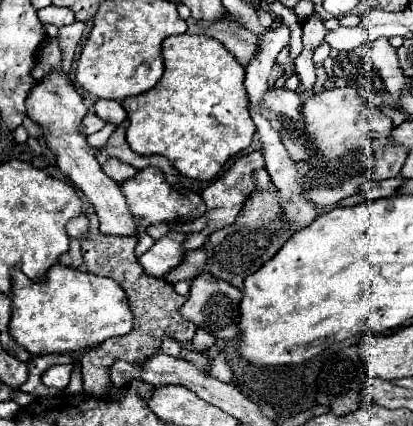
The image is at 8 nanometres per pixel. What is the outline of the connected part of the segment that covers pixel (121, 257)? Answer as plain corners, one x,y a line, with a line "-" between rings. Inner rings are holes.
98,231
90,233
90,237
86,241
82,241
82,253
84,253
84,263
86,263
88,271
94,275
114,279
126,291
130,307
132,307
132,315
134,315
134,329
128,335
118,337
118,339
106,339
98,347
94,347
82,355
80,361
82,361
84,391
92,397
104,399
108,395
108,385
110,385
108,367
112,361
124,359
128,363
142,363
148,357
158,353
160,339
164,335
168,335
176,341
182,341
182,343
190,343
196,333
196,325
186,321
180,315
180,307
186,303
186,297
178,295
166,279
150,277
142,269
142,265
138,265
138,259
134,255
136,243
138,243
138,237
100,235

